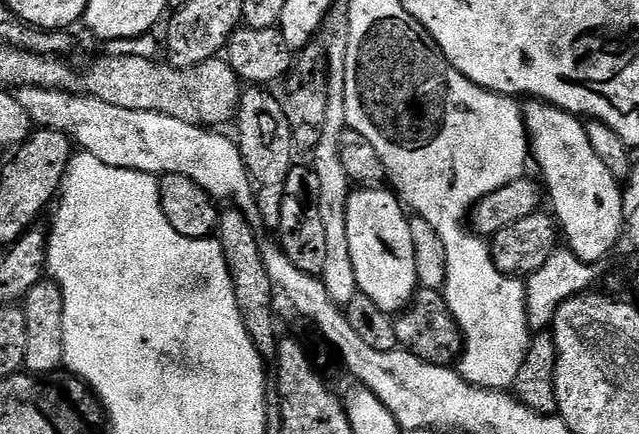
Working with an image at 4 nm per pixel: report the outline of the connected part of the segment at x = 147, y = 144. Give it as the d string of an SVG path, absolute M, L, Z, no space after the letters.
M21 87L16 95L31 125L60 130L60 134L74 141L81 151L92 154L92 158L100 158L104 166L162 176L184 174L184 178L192 178L192 182L216 202L229 202L251 222L258 220L258 206L254 203L256 185L250 179L237 143L231 137L229 140L221 136L221 131L180 122L180 118L159 112L124 110L124 106L112 106L100 102L100 98L63 92L60 88Z

